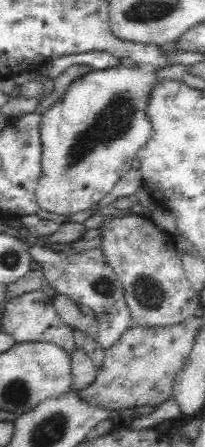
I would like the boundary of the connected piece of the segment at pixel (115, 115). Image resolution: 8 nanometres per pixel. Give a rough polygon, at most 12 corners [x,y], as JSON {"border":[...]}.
{"border":[[155,68],[91,69],[40,114],[39,208],[88,210],[152,136]]}

